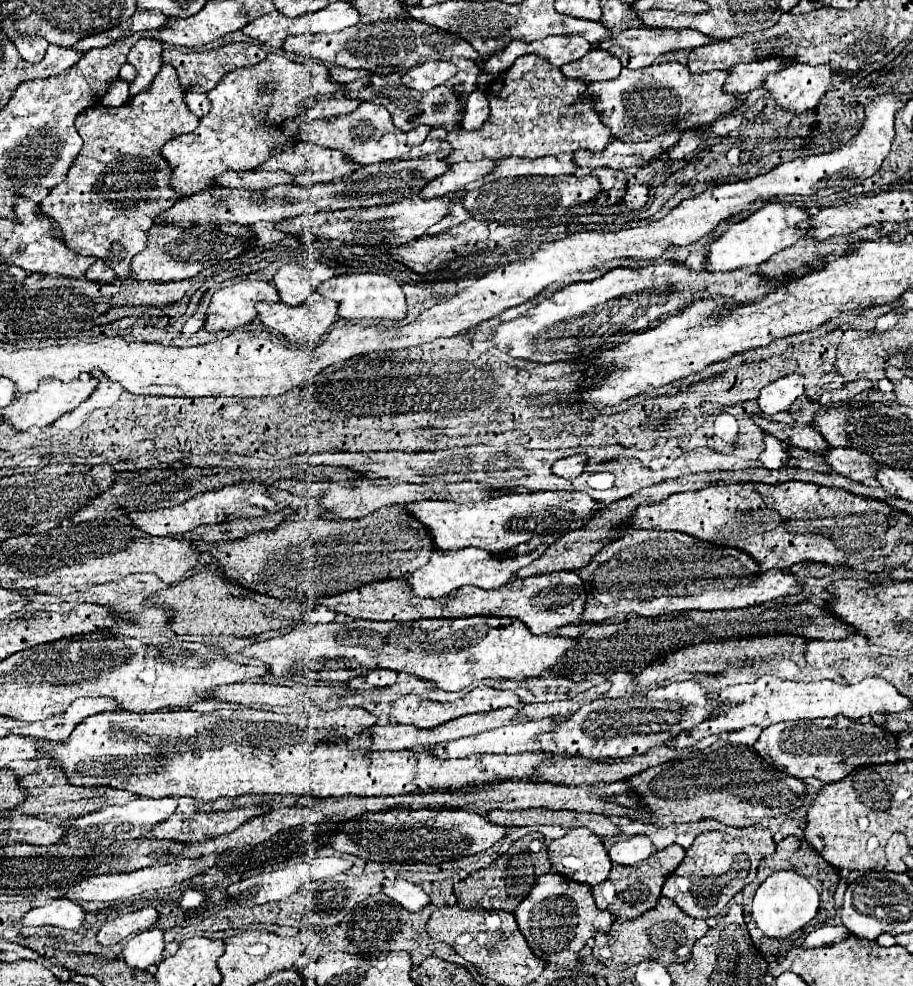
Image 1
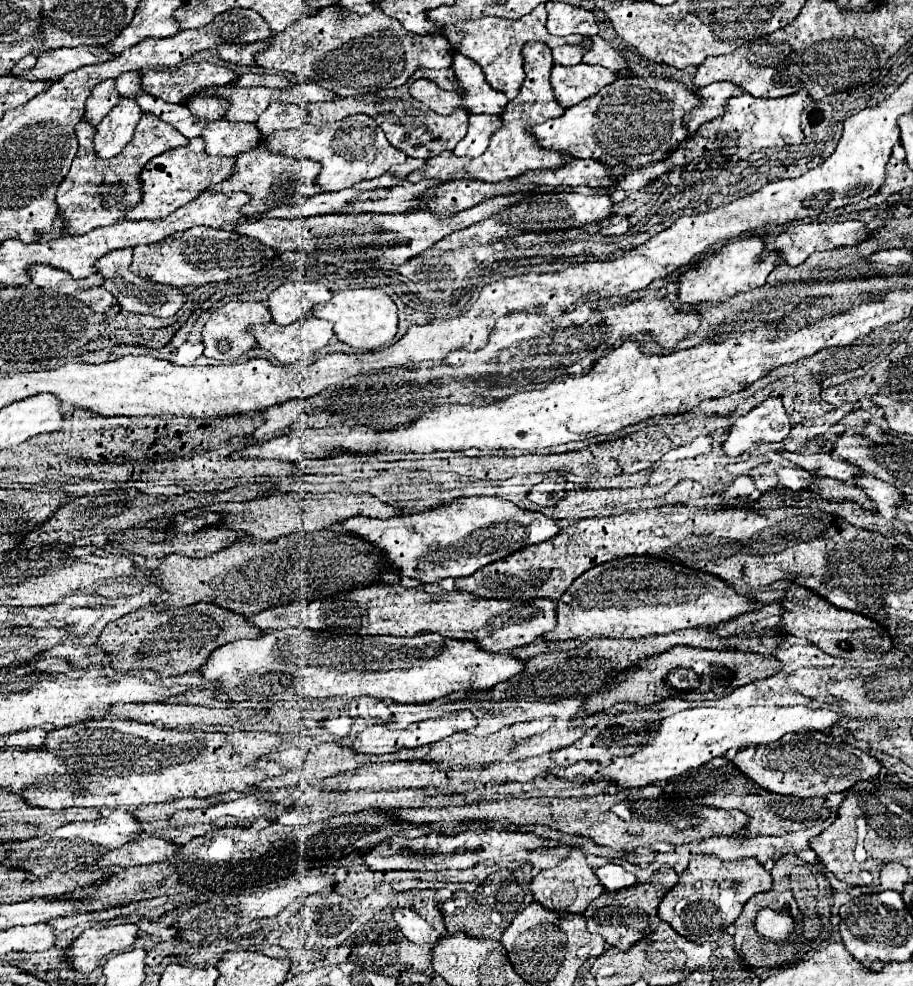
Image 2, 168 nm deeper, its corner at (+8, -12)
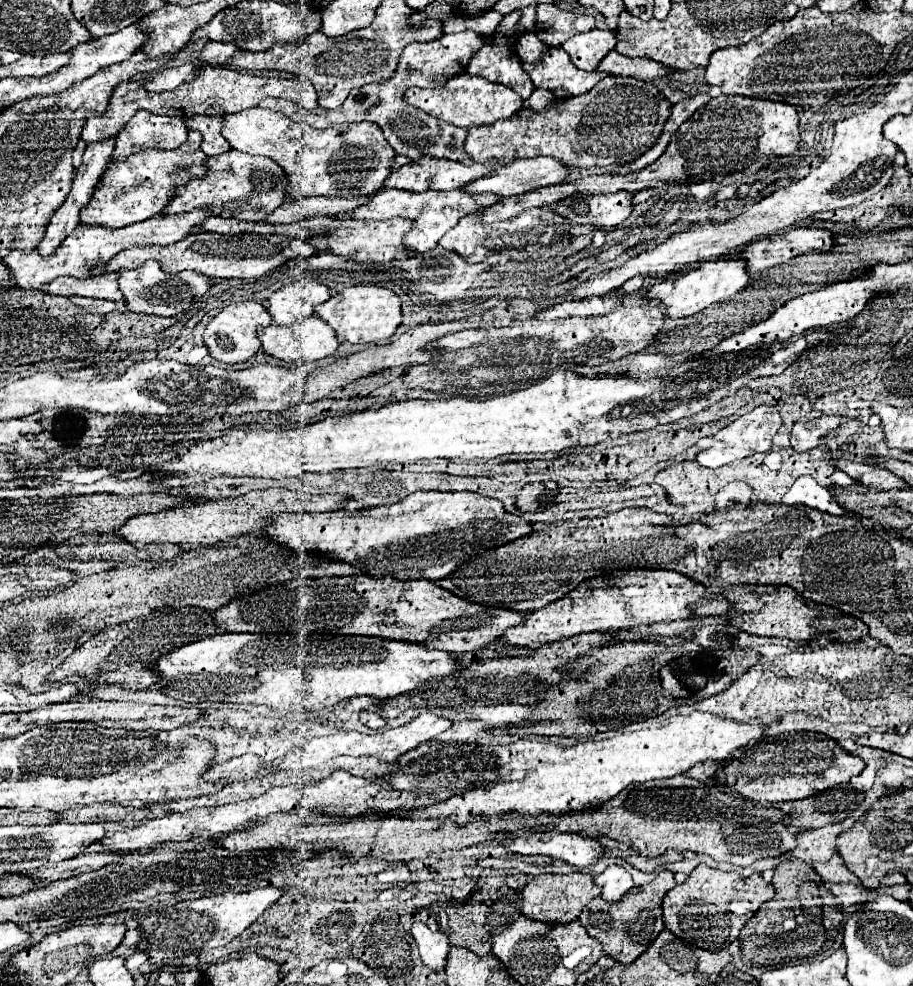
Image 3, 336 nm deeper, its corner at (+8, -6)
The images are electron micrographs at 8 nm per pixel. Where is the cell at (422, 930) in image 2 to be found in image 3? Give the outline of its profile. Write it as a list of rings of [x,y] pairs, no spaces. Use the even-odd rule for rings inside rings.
[[[424,922],[412,924],[412,936],[420,950],[420,958],[432,970],[440,970],[446,966],[446,956],[450,950],[448,936],[442,930],[430,930]]]

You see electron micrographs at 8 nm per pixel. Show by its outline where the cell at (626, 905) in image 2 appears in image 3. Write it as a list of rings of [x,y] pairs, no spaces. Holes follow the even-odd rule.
[[[660,870],[658,876],[650,884],[634,886],[630,890],[630,894],[626,894],[626,898],[622,898],[622,902],[608,904],[600,896],[590,900],[588,906],[580,914],[580,922],[586,928],[586,932],[604,946],[606,954],[610,954],[614,960],[618,960],[622,964],[630,964],[634,958],[638,958],[646,950],[646,946],[652,944],[652,940],[664,928],[662,898],[674,886],[676,886],[674,874],[670,870]]]

